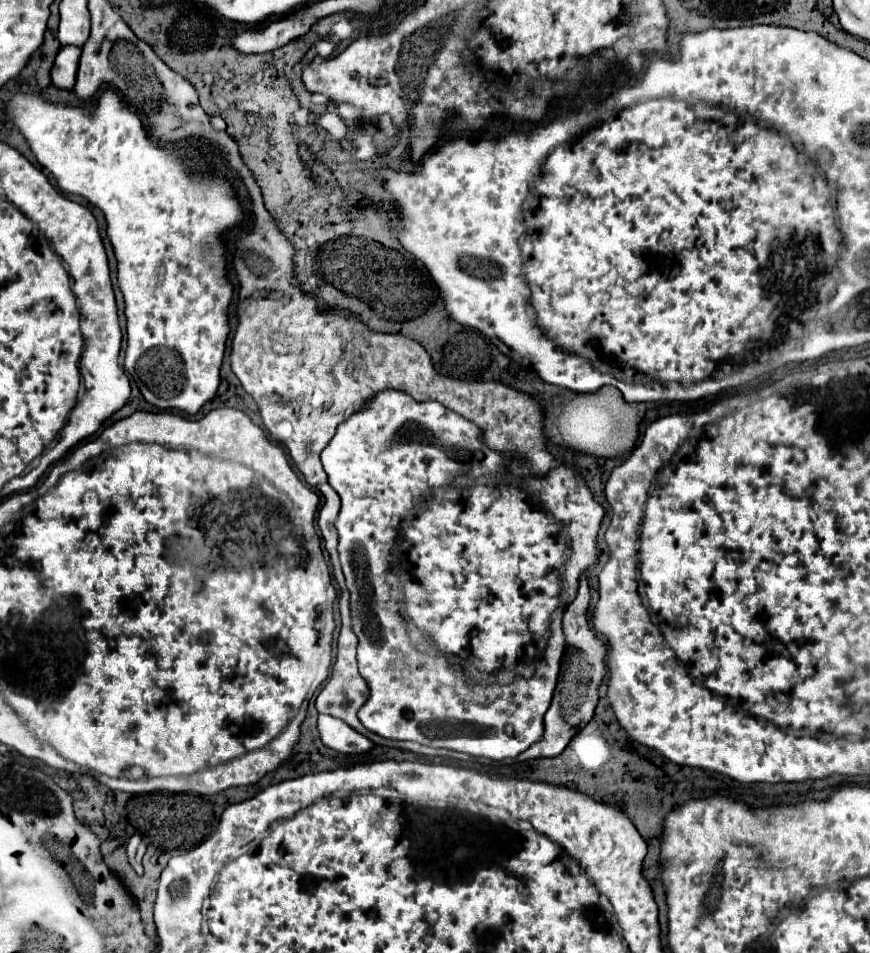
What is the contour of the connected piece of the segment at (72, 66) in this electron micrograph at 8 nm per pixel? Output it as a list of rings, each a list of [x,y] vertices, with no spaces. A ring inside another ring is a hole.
[[[67,46],[67,48],[59,50],[55,64],[53,64],[53,70],[51,70],[51,82],[57,88],[73,90],[79,56],[81,56],[81,48],[77,48],[77,46]]]

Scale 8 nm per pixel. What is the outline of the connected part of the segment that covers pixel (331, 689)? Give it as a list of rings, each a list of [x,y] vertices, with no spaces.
[[[337,640],[337,660],[335,660],[335,666],[333,666],[333,672],[331,672],[327,684],[323,686],[323,690],[319,692],[319,696],[315,700],[315,706],[317,706],[319,714],[329,714],[333,718],[339,718],[339,720],[347,722],[351,728],[355,728],[357,732],[361,732],[363,736],[369,736],[369,730],[363,728],[363,724],[357,718],[357,710],[369,698],[369,686],[357,670],[355,654],[357,654],[357,640]]]

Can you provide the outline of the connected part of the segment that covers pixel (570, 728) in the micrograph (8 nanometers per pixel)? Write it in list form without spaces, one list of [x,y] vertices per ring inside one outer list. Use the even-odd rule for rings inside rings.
[[[583,576],[579,582],[577,598],[567,606],[565,616],[563,616],[563,632],[567,638],[567,648],[565,648],[565,656],[561,664],[561,678],[557,682],[553,702],[545,714],[545,722],[543,722],[545,732],[539,742],[527,748],[527,760],[559,756],[569,744],[569,740],[581,728],[585,728],[585,724],[593,718],[593,712],[599,700],[599,686],[607,672],[607,666],[605,666],[607,644],[601,638],[597,638],[597,634],[589,626],[587,612],[589,612],[589,586],[587,586],[587,578]]]

